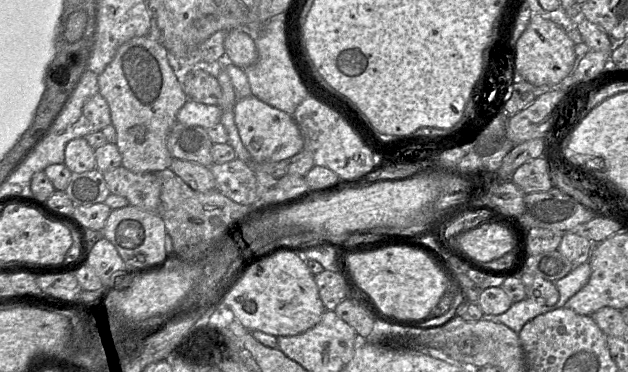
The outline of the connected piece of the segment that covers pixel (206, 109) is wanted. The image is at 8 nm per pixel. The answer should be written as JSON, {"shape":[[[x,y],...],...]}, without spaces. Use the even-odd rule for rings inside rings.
{"shape":[[[223,62],[223,68],[220,69],[220,71],[218,73],[217,80],[222,88],[222,97],[220,99],[220,104],[219,105],[207,105],[204,103],[195,102],[193,100],[188,100],[184,104],[184,106],[178,111],[177,117],[176,117],[177,122],[182,123],[184,125],[200,126],[200,127],[203,127],[204,129],[210,128],[217,123],[221,123],[225,127],[225,129],[228,133],[228,144],[230,144],[234,148],[237,158],[245,161],[246,163],[252,163],[251,156],[250,156],[249,152],[247,151],[247,149],[245,148],[245,146],[240,138],[237,126],[235,124],[234,105],[236,103],[236,94],[235,94],[234,88],[233,88],[233,84],[231,82],[230,76],[228,75],[227,71],[224,68],[224,62]]]}

